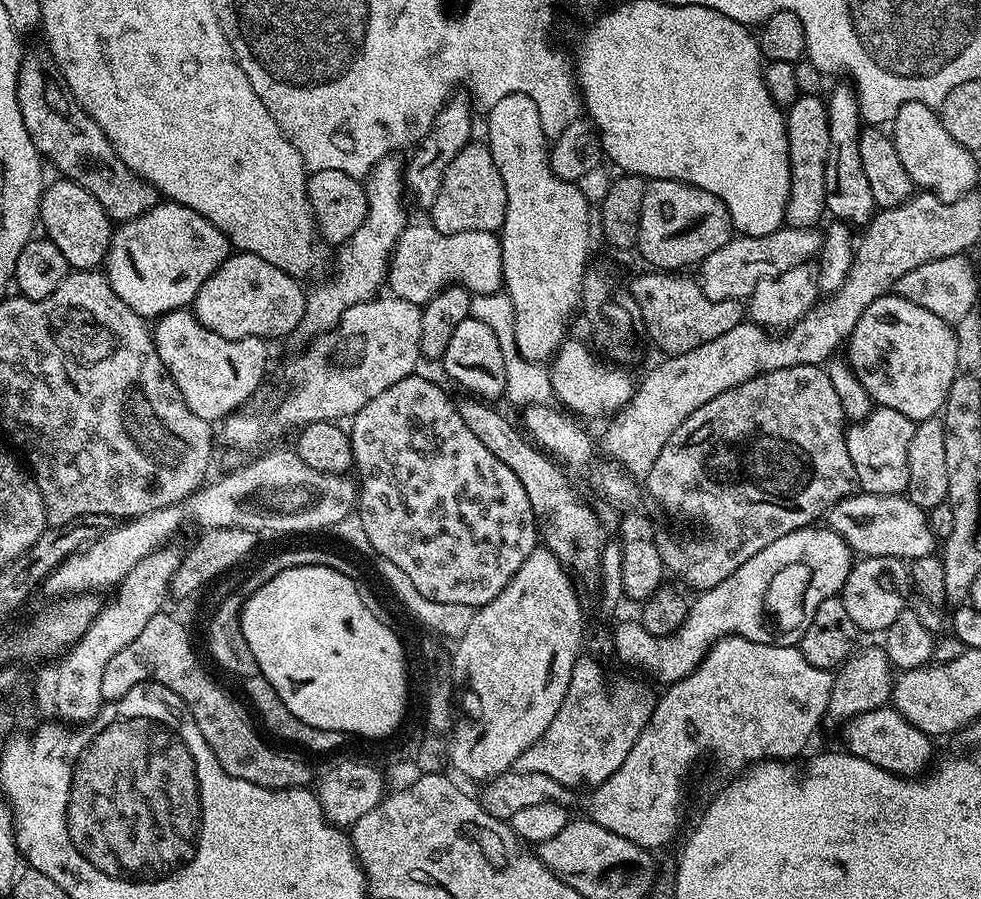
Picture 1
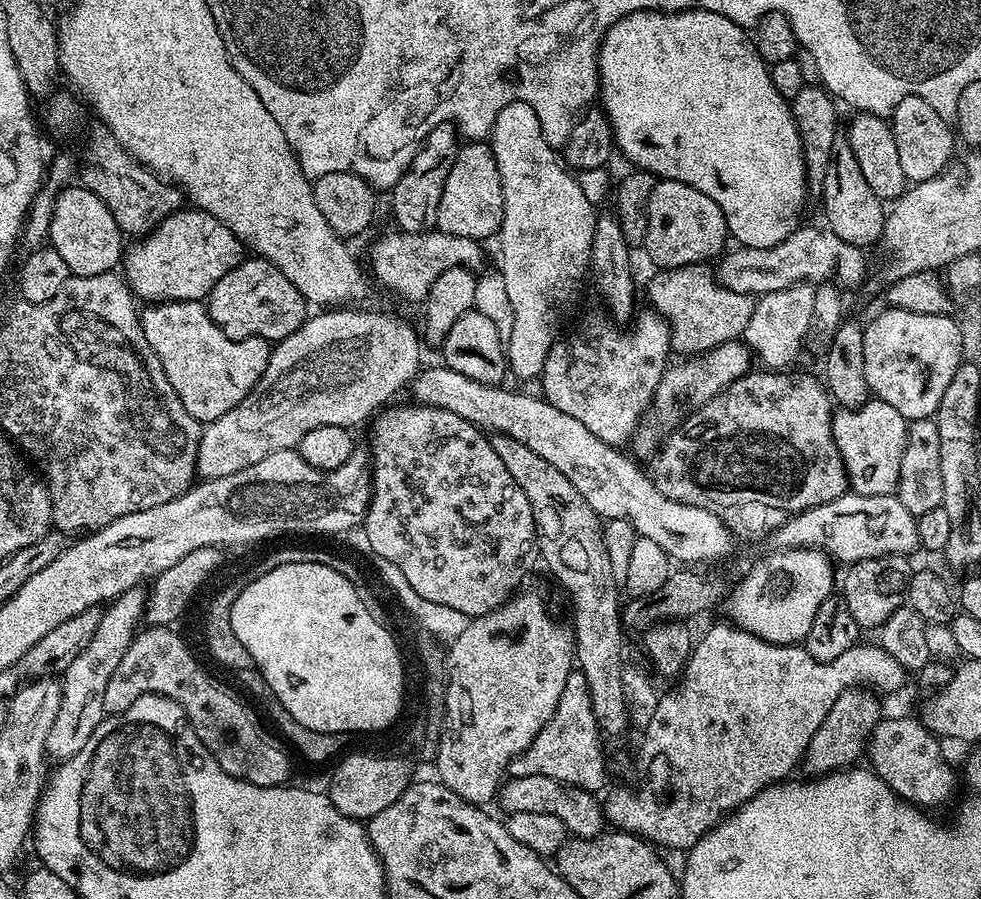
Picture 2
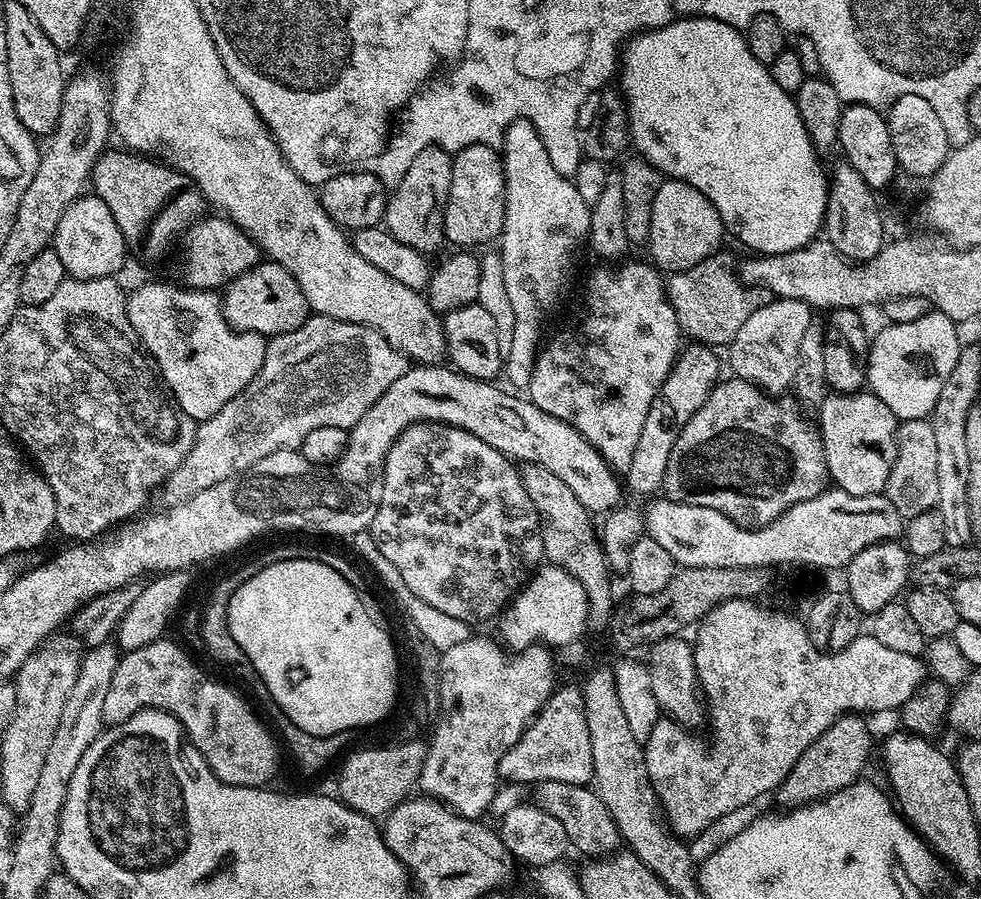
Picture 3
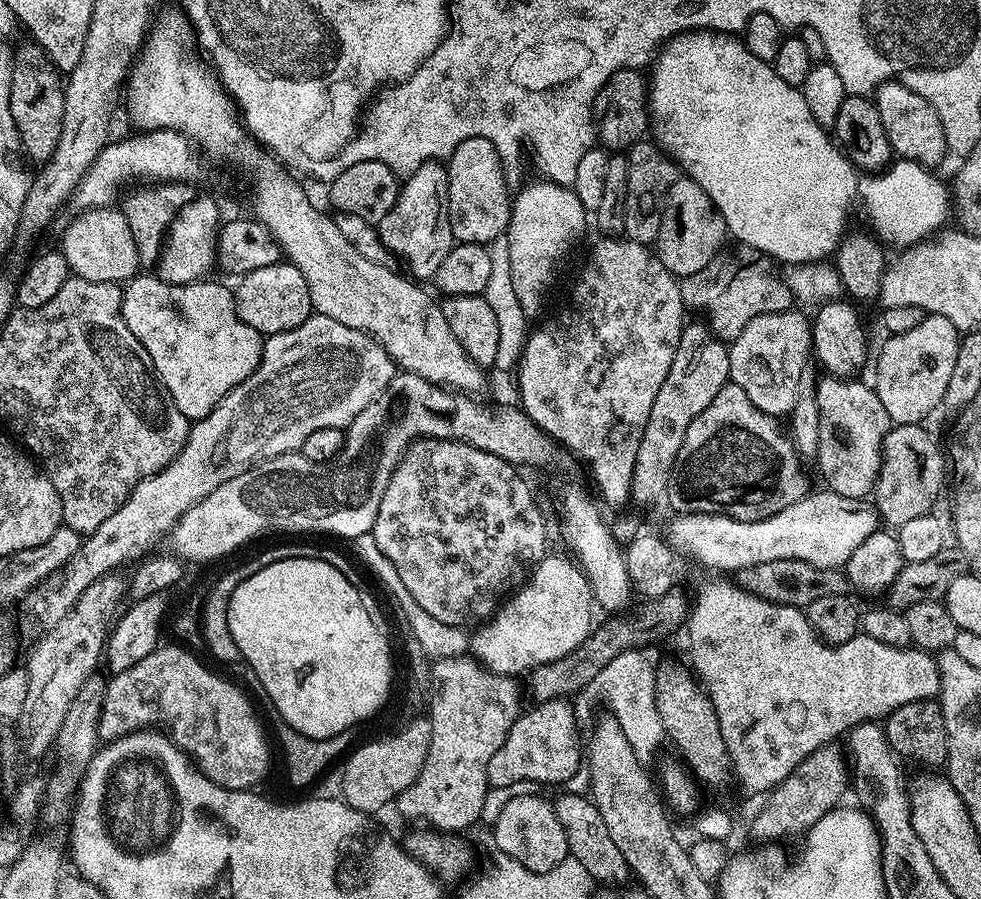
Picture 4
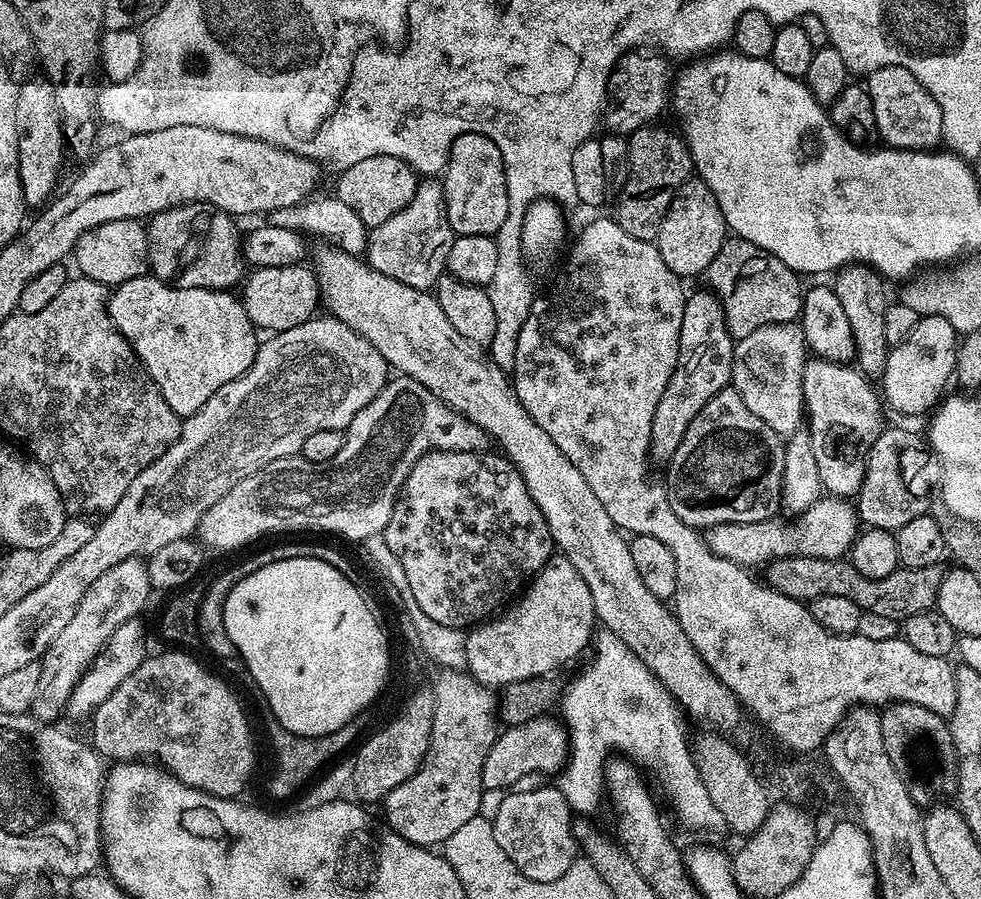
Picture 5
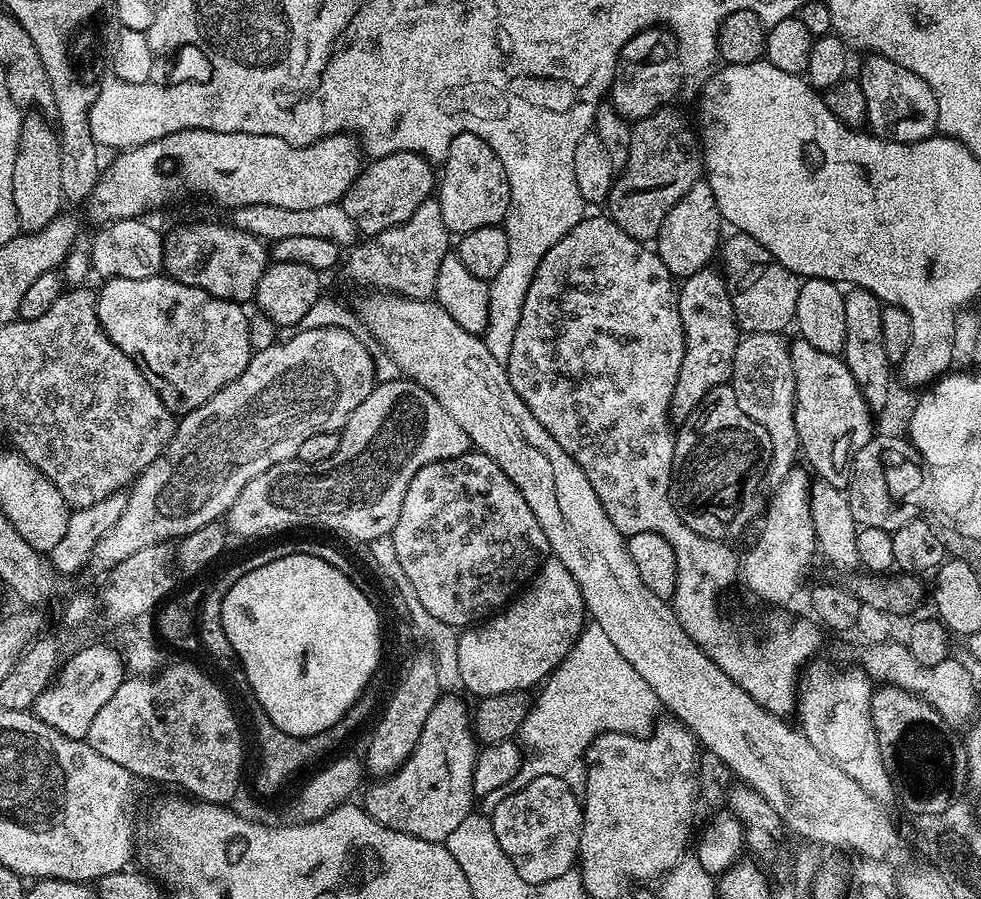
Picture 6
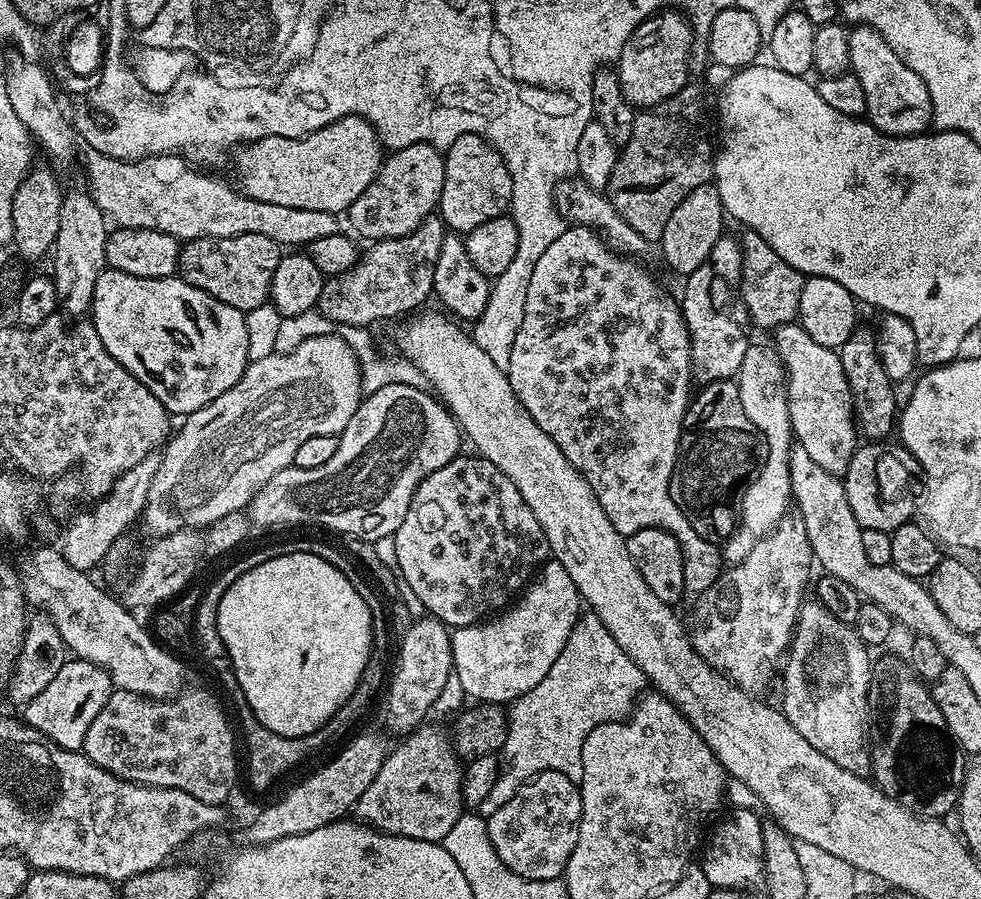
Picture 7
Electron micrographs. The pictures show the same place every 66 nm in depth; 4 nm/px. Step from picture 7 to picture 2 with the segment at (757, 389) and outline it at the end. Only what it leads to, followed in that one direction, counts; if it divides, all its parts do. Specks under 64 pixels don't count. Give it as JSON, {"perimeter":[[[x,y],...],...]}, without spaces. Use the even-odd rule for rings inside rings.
{"perimeter":[[[807,284],[786,286],[786,290],[774,290],[763,293],[750,314],[750,322],[742,337],[749,353],[761,360],[768,370],[784,370],[800,350],[800,343],[805,343],[810,326],[810,314],[814,314],[815,287]]]}

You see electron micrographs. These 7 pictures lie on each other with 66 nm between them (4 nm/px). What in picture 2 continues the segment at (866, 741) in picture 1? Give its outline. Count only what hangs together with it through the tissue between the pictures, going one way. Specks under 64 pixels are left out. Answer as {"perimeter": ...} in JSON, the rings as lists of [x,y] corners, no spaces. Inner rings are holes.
{"perimeter":[[[915,715],[912,716],[892,716],[881,718],[872,729],[868,743],[866,745],[866,756],[876,775],[894,790],[901,800],[907,800],[909,804],[915,804],[921,810],[933,810],[939,804],[944,804],[952,796],[952,791],[957,791],[958,776],[952,773],[952,768],[948,765],[948,760],[944,757],[944,752],[940,749],[941,741],[935,734],[928,730],[928,727],[920,723]]]}

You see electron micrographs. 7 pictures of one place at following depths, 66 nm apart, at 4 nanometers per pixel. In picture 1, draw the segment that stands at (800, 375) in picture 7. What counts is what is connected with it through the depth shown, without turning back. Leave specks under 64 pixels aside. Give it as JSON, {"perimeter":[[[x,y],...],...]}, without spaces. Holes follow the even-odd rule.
{"perimeter":[[[879,406],[865,420],[847,425],[844,437],[850,462],[854,462],[856,483],[861,493],[869,496],[899,496],[908,490],[908,455],[910,438],[914,438],[916,424],[906,414]]]}

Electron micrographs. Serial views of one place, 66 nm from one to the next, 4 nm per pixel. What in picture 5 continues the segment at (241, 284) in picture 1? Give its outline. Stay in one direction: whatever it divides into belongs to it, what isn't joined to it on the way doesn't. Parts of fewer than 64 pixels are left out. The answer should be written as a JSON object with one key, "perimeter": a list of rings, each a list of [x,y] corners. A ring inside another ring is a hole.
{"perimeter":[[[303,263],[277,268],[257,268],[243,281],[242,303],[250,322],[265,333],[285,332],[317,315],[320,299],[320,283],[311,267]]]}

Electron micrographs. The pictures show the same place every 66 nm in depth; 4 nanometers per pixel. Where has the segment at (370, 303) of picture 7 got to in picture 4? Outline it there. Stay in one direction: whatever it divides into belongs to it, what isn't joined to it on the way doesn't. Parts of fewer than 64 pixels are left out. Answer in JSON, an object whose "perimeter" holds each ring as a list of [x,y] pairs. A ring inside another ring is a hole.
{"perimeter":[[[428,160],[418,170],[414,170],[401,183],[400,193],[386,218],[382,218],[378,225],[380,243],[388,249],[391,255],[396,255],[408,263],[409,275],[420,282],[433,279],[440,263],[446,258],[446,254],[455,245],[450,230],[450,218],[448,217],[448,170],[441,161]]]}

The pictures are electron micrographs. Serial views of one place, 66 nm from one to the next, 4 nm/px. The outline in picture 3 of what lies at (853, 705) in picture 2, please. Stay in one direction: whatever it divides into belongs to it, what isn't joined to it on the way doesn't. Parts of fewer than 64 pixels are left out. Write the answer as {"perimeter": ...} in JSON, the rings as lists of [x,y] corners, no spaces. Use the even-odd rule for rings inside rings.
{"perimeter":[[[860,714],[839,716],[814,743],[802,750],[802,758],[794,762],[794,770],[786,774],[774,793],[781,809],[791,810],[802,804],[811,804],[813,800],[822,800],[861,779],[860,771],[868,764],[868,750],[872,746],[872,736],[864,720],[867,719]]]}

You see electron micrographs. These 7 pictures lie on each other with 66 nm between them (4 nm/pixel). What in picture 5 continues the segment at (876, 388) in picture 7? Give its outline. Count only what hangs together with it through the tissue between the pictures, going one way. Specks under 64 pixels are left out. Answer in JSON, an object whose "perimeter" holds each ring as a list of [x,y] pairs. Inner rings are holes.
{"perimeter":[[[849,264],[835,273],[834,287],[838,294],[838,302],[842,302],[842,310],[850,321],[850,331],[854,334],[855,367],[869,378],[883,377],[890,345],[886,342],[886,310],[890,297],[884,287],[886,281],[875,268],[866,264]]]}

